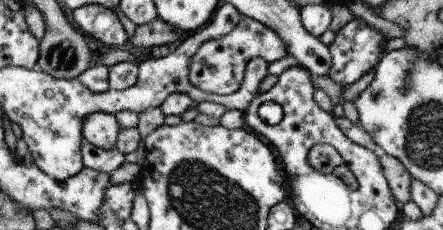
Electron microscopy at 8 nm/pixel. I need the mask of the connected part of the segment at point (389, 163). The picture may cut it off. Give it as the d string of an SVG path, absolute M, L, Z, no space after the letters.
M379 152L377 155L393 198L399 206L409 202L411 200L411 180L414 179L414 176L409 174L407 168L399 160L389 156L389 154Z

